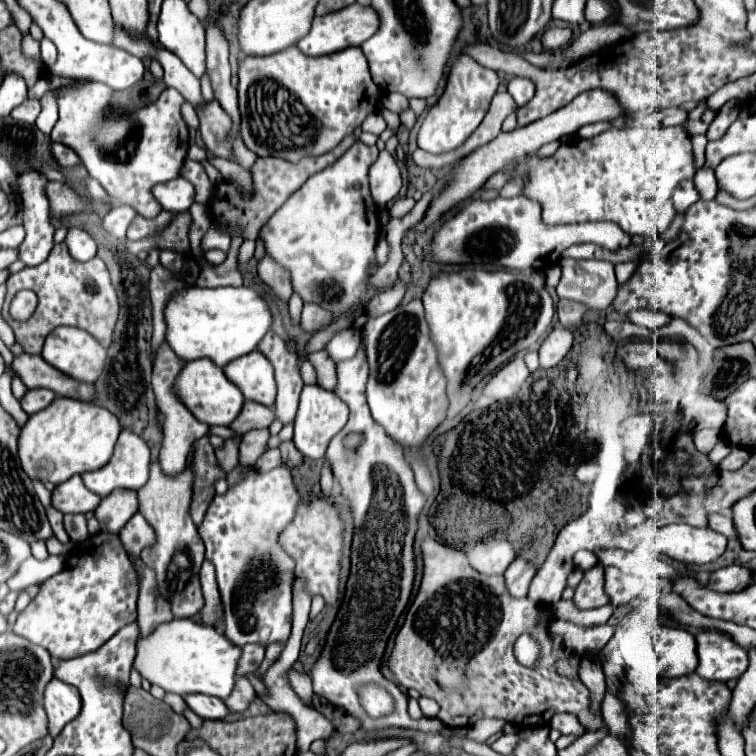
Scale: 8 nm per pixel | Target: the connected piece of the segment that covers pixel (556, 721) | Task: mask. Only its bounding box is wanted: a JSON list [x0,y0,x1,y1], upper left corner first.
[550,713,580,735]

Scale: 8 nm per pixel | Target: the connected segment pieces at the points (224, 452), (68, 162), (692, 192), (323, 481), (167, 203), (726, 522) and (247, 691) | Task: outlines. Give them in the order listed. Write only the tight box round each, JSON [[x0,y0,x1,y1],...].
[[215,435,240,473],[50,143,80,167],[672,179,698,213],[320,463,334,497],[152,177,194,213],[708,513,736,539],[226,675,254,713]]

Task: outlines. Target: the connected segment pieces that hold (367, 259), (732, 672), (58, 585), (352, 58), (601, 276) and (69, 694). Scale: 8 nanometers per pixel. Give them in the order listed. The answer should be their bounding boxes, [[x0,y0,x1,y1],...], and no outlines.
[[258,141,380,317],[696,631,746,681],[14,533,138,659],[238,45,378,161],[556,257,618,311],[44,677,82,737]]

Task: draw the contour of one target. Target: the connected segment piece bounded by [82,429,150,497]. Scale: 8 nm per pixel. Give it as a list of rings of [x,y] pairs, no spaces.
[[[124,429],[116,441],[112,459],[98,471],[84,473],[82,481],[92,493],[100,497],[106,497],[114,489],[138,491],[148,481],[148,465],[148,445],[136,433]]]

